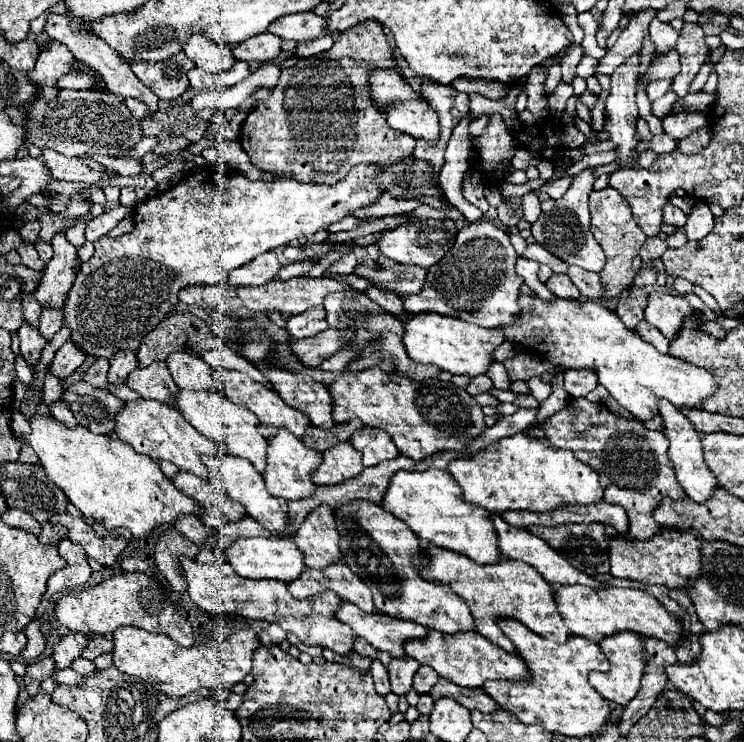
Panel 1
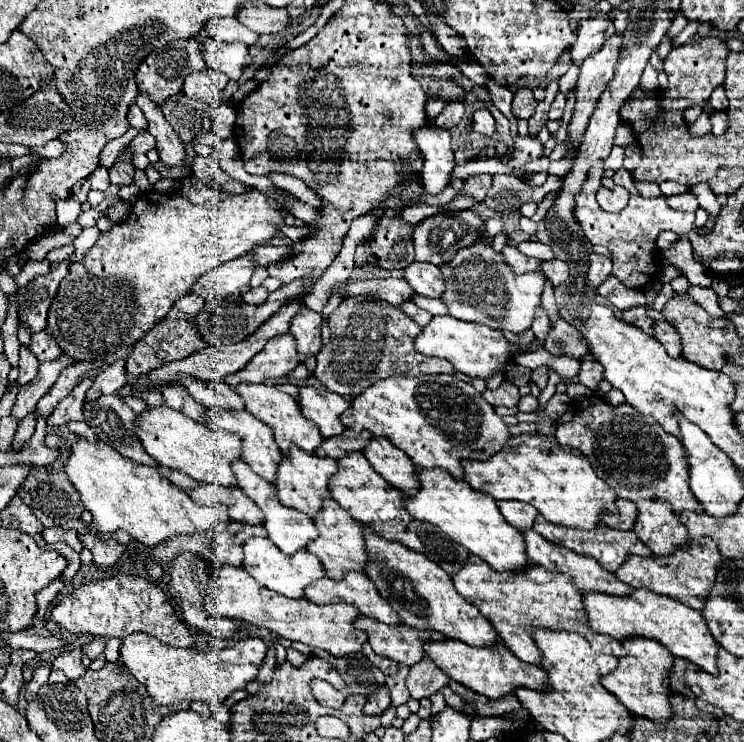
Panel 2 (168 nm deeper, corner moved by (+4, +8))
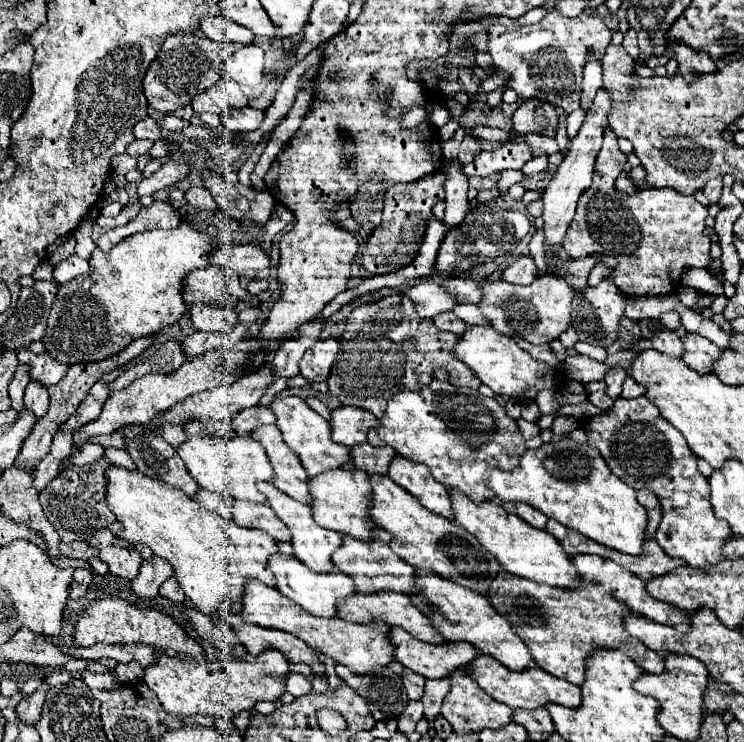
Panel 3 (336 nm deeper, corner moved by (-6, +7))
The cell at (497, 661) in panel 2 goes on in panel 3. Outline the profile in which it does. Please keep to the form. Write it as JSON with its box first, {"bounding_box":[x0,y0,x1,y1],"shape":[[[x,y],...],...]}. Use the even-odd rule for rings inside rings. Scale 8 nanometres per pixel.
{"bounding_box":[466,654,582,710],"shape":[[[480,654],[470,666],[466,666],[466,670],[470,672],[470,676],[478,682],[478,686],[490,694],[496,702],[502,702],[510,708],[524,708],[524,710],[536,710],[536,708],[542,708],[546,704],[560,704],[560,706],[566,706],[566,708],[578,708],[582,704],[582,694],[580,694],[580,688],[566,682],[566,680],[560,680],[560,678],[554,678],[552,674],[544,672],[542,668],[530,668],[530,670],[524,670],[524,672],[512,672],[512,670],[506,670],[500,662],[496,662],[494,658],[490,656],[484,656]]]}

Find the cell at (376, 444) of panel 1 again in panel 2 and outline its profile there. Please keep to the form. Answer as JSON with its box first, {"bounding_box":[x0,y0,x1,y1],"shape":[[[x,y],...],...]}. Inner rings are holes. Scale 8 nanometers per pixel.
{"bounding_box":[362,437,418,495],"shape":[[[372,437],[362,453],[370,465],[396,489],[402,489],[408,495],[416,493],[418,481],[416,475],[412,475],[416,471],[414,463],[386,437]]]}

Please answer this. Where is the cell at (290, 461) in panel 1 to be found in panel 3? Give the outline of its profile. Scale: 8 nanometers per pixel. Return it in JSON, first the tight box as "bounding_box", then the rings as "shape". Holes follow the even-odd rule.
{"bounding_box":[308,470,376,542],"shape":[[[328,470],[326,474],[320,474],[318,478],[312,478],[308,482],[310,494],[314,498],[312,510],[314,510],[314,520],[328,530],[340,532],[340,534],[350,534],[362,542],[374,540],[374,528],[376,522],[370,516],[370,506],[372,506],[372,486],[370,486],[370,476],[362,470]]]}

